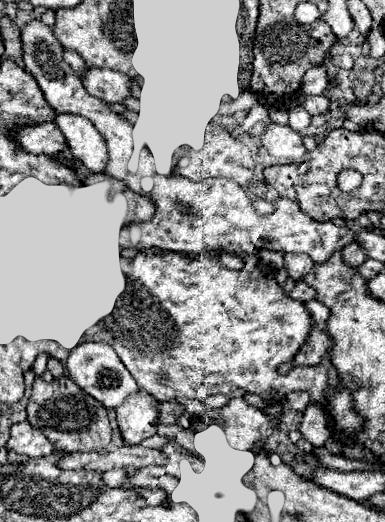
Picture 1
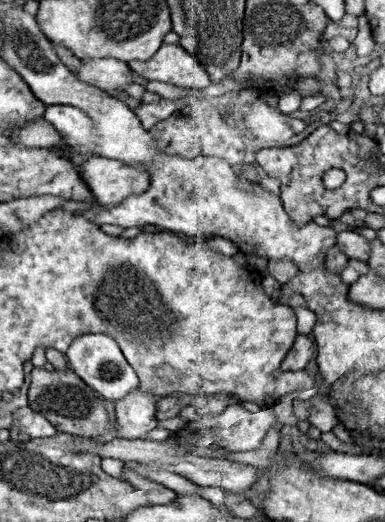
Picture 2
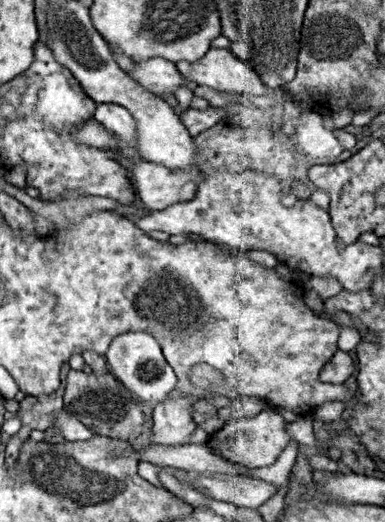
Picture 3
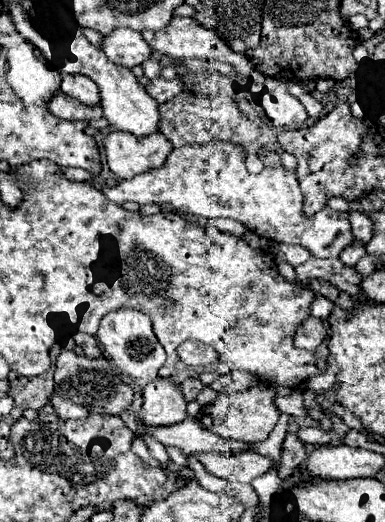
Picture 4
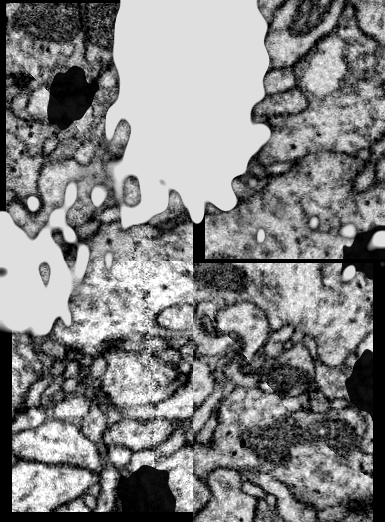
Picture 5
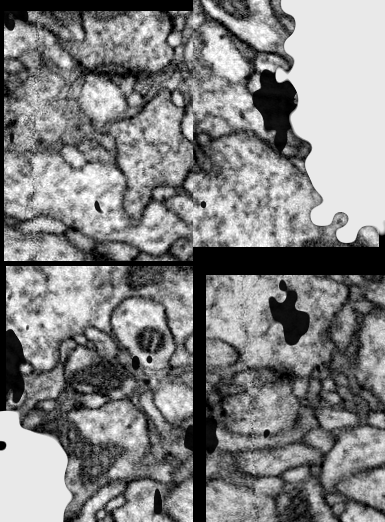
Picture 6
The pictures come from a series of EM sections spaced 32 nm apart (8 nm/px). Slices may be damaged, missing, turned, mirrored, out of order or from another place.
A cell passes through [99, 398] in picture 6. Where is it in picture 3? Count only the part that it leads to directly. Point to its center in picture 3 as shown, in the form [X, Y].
[73, 431]

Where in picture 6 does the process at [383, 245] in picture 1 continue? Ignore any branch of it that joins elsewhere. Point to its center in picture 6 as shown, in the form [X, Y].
[182, 204]

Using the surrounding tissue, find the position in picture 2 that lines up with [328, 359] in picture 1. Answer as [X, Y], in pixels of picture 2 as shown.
[315, 362]

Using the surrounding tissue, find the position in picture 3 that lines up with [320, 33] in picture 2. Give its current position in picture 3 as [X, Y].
[375, 46]

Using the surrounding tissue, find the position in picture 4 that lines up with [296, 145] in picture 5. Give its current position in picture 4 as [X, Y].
[66, 152]

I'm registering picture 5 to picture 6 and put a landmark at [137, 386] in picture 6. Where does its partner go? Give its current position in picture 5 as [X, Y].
[227, 373]

